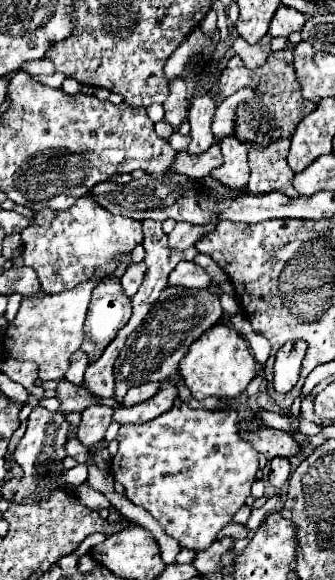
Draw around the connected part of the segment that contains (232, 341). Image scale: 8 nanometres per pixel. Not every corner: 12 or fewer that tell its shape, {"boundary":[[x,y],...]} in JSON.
{"boundary":[[218,324],[180,360],[196,400],[238,398],[258,374],[244,336]]}

